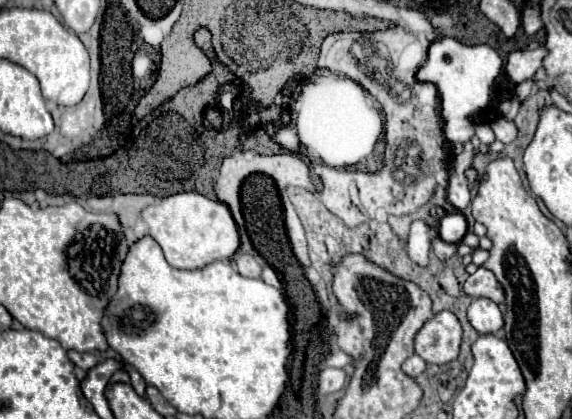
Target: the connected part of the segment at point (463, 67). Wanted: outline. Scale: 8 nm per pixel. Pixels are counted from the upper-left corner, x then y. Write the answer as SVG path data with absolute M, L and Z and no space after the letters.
M452 37L436 39L428 49L428 59L416 73L418 81L430 81L438 87L442 103L442 119L446 139L460 143L460 119L468 119L474 113L490 105L494 95L494 83L504 69L504 59L496 49L488 45L462 45Z

